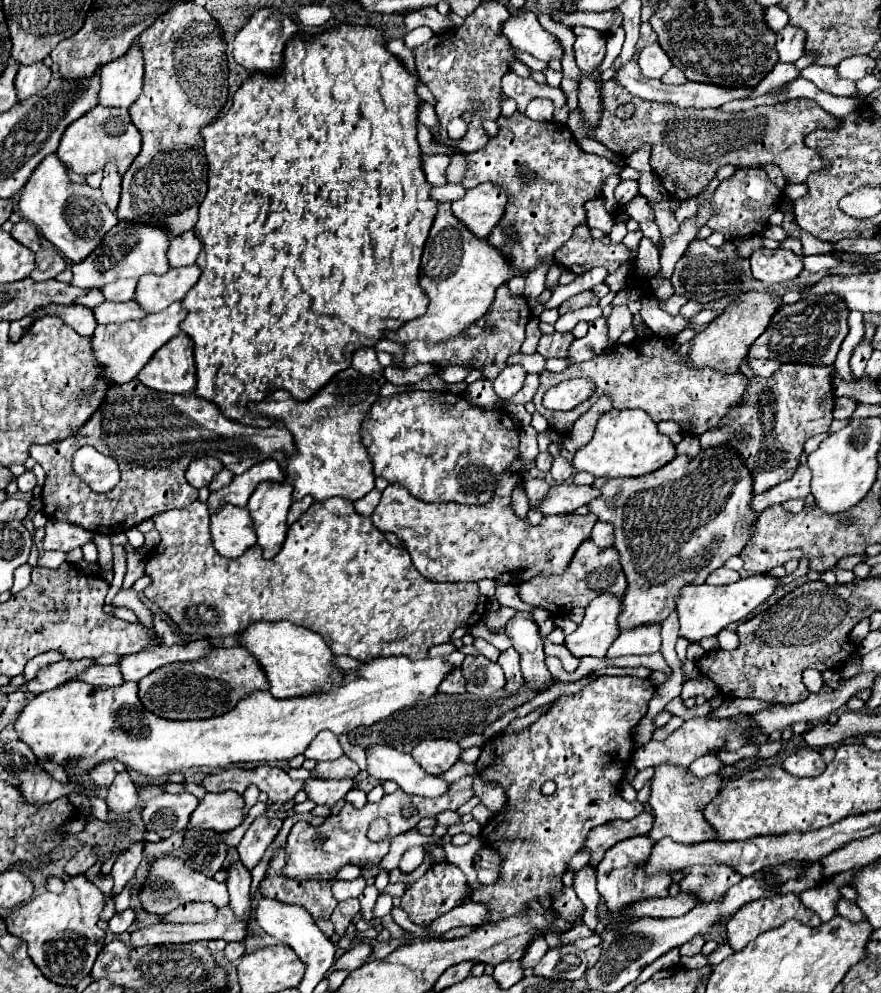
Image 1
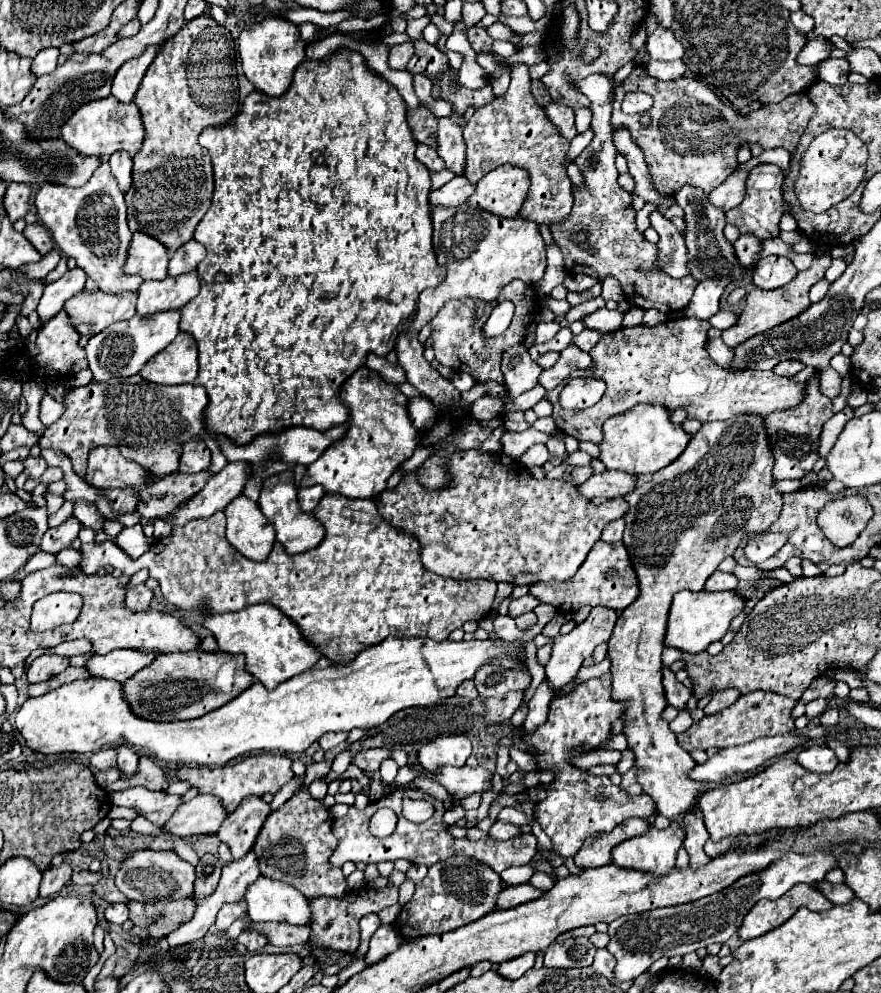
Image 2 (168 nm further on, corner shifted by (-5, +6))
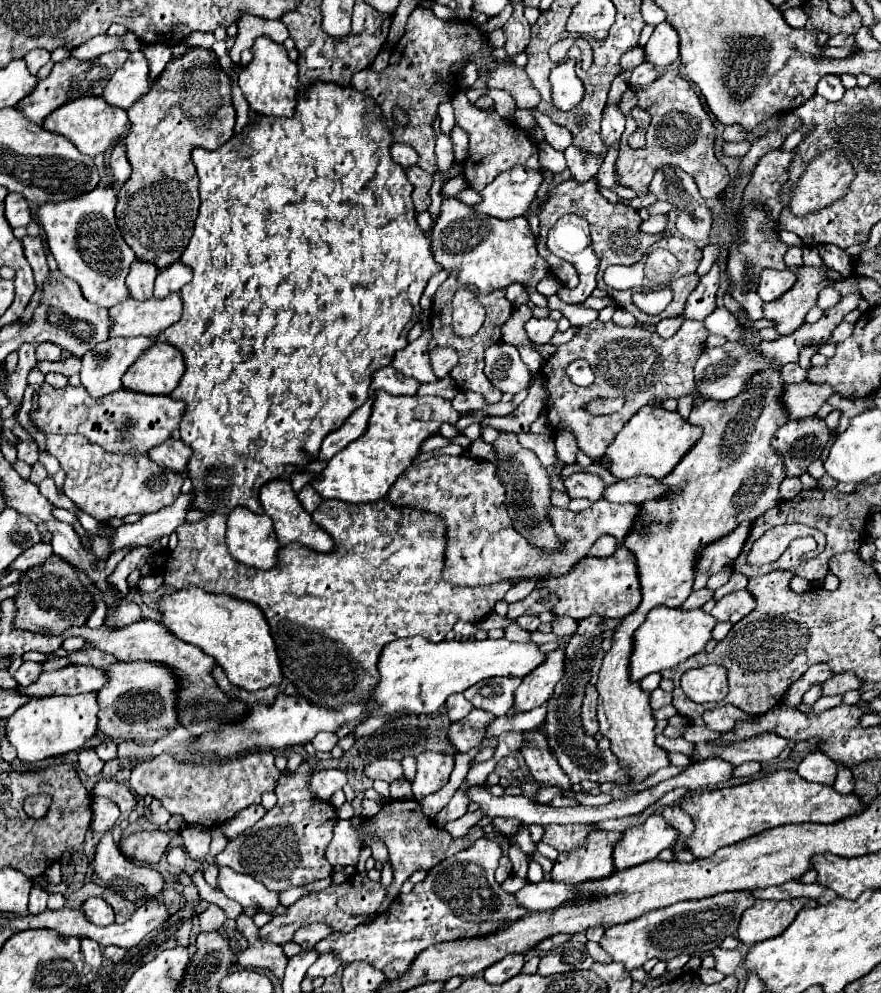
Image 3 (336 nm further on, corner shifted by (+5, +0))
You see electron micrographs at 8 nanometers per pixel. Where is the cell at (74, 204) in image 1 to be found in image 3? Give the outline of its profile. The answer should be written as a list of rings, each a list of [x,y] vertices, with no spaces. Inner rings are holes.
[[[101,182],[95,190],[79,198],[57,204],[43,204],[37,212],[39,224],[47,234],[47,246],[55,256],[59,270],[81,286],[81,292],[89,302],[101,308],[111,308],[129,296],[125,278],[131,264],[135,262],[135,254],[125,244],[117,228],[115,204],[117,190]]]

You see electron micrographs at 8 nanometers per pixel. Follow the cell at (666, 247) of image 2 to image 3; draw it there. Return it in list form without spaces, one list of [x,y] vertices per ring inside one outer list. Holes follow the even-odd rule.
[[[663,238],[659,242],[655,242],[651,248],[667,248],[669,252],[675,254],[675,258],[679,260],[679,270],[675,272],[673,278],[681,278],[687,274],[693,274],[703,258],[703,250],[697,248],[691,240],[681,240],[681,238]]]

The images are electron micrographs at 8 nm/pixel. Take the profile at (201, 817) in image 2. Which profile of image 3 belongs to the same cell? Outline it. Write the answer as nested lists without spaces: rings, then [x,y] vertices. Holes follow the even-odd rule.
[[[163,830],[151,832],[133,832],[119,844],[125,858],[135,862],[157,864],[169,848],[169,836]]]

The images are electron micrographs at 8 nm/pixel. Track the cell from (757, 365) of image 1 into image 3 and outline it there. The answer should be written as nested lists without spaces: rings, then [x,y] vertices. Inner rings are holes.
[[[785,364],[781,368],[781,378],[787,382],[787,384],[795,384],[795,382],[803,382],[807,380],[807,370],[801,368],[799,364]]]

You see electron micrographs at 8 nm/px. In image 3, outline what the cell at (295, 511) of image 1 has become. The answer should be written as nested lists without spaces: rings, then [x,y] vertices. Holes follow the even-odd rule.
[[[307,484],[307,486],[297,494],[297,498],[301,500],[301,504],[303,504],[303,508],[305,508],[307,512],[315,512],[315,508],[319,508],[319,504],[321,504],[321,496],[311,488],[311,484]]]

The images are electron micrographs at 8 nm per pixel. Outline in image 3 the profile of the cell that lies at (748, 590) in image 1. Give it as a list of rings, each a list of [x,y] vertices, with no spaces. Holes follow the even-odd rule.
[[[659,606],[649,612],[647,620],[635,632],[635,648],[631,652],[631,682],[643,680],[647,674],[673,668],[689,656],[703,652],[705,644],[711,640],[711,630],[717,620],[711,614],[705,614],[701,608],[683,612],[681,608]]]

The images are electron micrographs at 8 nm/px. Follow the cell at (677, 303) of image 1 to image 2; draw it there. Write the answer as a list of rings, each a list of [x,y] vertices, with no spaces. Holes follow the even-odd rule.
[[[591,74],[585,80],[573,82],[573,85],[591,100],[591,104],[589,104],[589,110],[593,112],[591,130],[595,136],[593,136],[591,144],[575,158],[577,166],[583,172],[585,188],[573,190],[575,204],[569,214],[569,220],[565,224],[551,226],[555,244],[563,252],[565,268],[571,274],[587,274],[597,280],[601,280],[605,276],[617,278],[623,286],[627,300],[633,306],[639,306],[643,310],[655,308],[663,314],[679,312],[689,304],[697,282],[689,276],[674,279],[655,268],[657,246],[647,242],[645,236],[637,232],[635,210],[629,208],[631,194],[625,192],[623,188],[619,188],[619,184],[617,184],[619,172],[615,166],[615,156],[619,152],[613,146],[613,126],[609,122],[611,120],[611,102],[613,102],[613,76]],[[577,234],[585,234],[587,244],[595,252],[589,252],[589,250],[583,250],[581,246],[577,246],[577,242],[573,240],[573,236],[577,236]]]

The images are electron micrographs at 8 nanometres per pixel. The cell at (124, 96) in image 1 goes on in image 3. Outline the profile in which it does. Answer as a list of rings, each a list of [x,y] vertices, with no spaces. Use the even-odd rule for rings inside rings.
[[[143,46],[129,54],[127,62],[111,76],[103,90],[107,104],[129,110],[149,90],[149,68],[143,56]]]

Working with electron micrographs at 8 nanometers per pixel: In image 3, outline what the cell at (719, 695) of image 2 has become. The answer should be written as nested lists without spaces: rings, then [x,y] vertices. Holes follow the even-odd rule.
[[[727,704],[727,706],[717,706],[713,710],[707,710],[703,714],[703,720],[707,722],[707,728],[719,730],[719,732],[731,732],[735,728],[737,720],[753,720],[753,716],[741,712],[739,708]]]

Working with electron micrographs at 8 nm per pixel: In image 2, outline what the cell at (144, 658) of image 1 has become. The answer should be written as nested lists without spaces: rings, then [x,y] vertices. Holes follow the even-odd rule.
[[[113,650],[105,656],[93,656],[87,662],[87,668],[97,678],[113,678],[117,682],[127,682],[137,670],[149,666],[147,662],[153,656],[161,656],[161,652],[141,652],[141,650]]]

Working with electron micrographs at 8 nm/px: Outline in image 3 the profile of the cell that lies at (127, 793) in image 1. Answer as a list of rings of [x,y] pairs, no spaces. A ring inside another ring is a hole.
[[[103,740],[95,750],[97,750],[97,754],[99,754],[105,762],[117,758],[117,744],[115,744],[113,740]]]

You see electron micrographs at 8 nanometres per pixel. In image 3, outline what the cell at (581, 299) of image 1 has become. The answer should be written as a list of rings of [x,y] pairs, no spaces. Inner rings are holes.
[[[563,216],[561,220],[557,220],[557,224],[549,230],[547,236],[547,248],[557,254],[559,258],[567,260],[573,264],[573,268],[579,273],[579,284],[575,288],[559,288],[557,296],[567,302],[567,304],[581,304],[585,302],[591,292],[597,287],[596,276],[599,268],[599,258],[595,256],[593,248],[591,248],[591,236],[589,236],[589,224],[585,218],[579,216]]]

